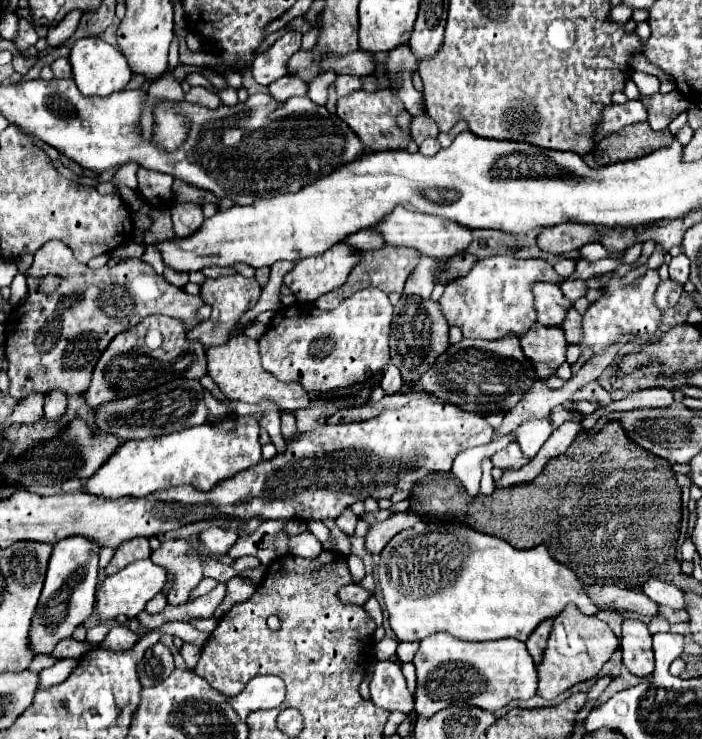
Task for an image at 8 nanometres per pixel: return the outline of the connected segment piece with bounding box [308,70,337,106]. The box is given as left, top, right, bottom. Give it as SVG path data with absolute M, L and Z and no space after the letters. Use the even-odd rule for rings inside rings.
M333 70L318 75L309 83L308 96L316 104L325 106L328 99L328 88L337 78Z

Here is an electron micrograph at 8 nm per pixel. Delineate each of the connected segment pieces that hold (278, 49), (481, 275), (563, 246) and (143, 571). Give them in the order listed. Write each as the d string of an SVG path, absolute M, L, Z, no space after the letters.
M286 30L284 36L272 46L268 48L266 52L262 52L262 56L256 56L254 62L252 62L252 74L254 74L254 80L258 84L264 84L268 86L270 82L286 76L286 62L288 58L300 50L300 40L302 40L302 34L296 32L296 30Z
M488 256L474 264L474 268L462 276L452 280L442 298L440 306L450 326L460 326L466 338L484 338L496 340L508 332L516 336L524 334L536 322L534 296L530 284L534 282L552 282L560 284L560 278L554 268L544 260L520 260L514 256Z
M560 224L544 228L538 236L538 246L550 254L566 254L588 242L596 242L596 226Z
M152 560L132 562L126 568L118 570L116 574L108 576L96 594L96 610L102 620L114 620L118 614L126 614L128 618L138 616L144 610L144 604L154 598L166 582L166 570L156 566Z

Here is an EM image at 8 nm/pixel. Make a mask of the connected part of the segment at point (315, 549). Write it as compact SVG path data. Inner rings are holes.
M306 530L306 532L290 538L290 552L300 558L316 558L322 552L322 544L310 530Z

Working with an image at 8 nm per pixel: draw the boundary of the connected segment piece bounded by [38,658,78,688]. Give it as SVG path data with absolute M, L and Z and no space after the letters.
M66 658L66 660L58 660L52 668L46 668L38 674L38 688L52 688L56 684L62 684L70 672L76 668L76 660Z

